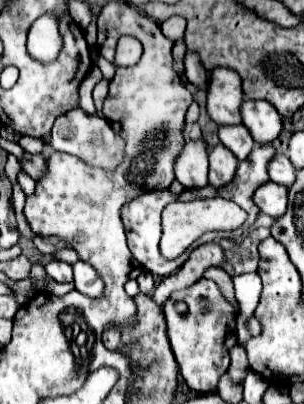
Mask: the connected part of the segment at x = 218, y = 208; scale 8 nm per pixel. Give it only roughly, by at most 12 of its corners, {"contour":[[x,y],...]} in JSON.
{"contour":[[224,198],[172,202],[160,252],[180,256],[210,230],[236,230],[246,212]]}

